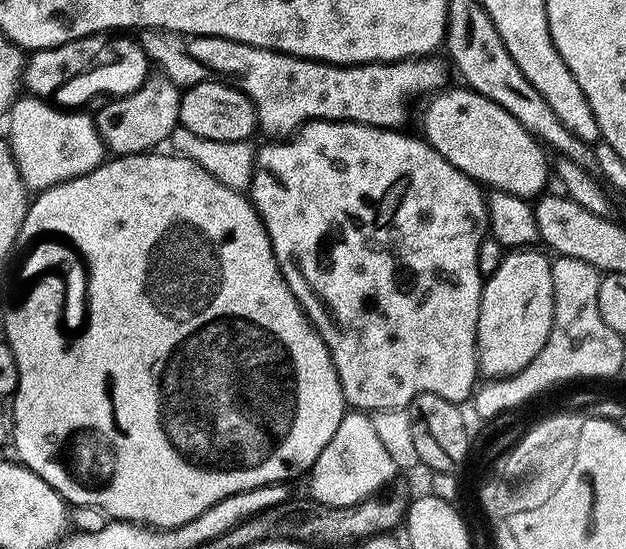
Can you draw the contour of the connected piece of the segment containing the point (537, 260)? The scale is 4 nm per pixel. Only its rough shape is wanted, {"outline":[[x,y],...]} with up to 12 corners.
{"outline":[[509,251],[483,281],[476,367],[522,371],[546,346],[552,260]]}

